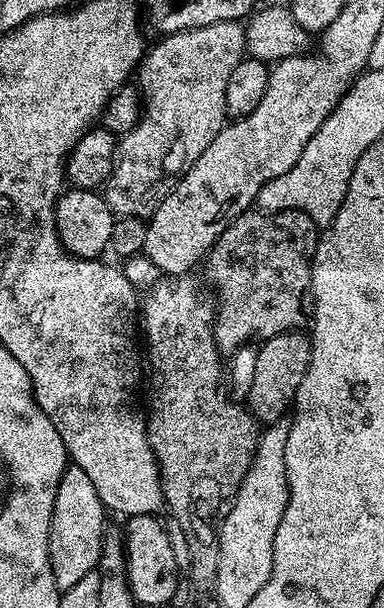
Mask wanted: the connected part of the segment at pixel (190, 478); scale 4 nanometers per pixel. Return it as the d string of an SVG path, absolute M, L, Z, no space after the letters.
M163 276L158 279L156 285L151 286L149 290L145 291L144 297L140 302L140 330L146 333L146 342L144 338L144 354L150 357L150 414L148 413L148 417L146 418L146 435L148 436L148 440L150 441L150 447L152 448L152 452L154 453L154 458L158 462L158 475L162 478L162 496L164 499L165 509L168 511L171 510L174 513L174 518L178 521L178 526L182 529L182 538L186 541L186 558L184 554L184 562L190 565L190 573L188 573L188 579L193 589L195 591L200 592L200 590L210 590L213 591L215 589L216 583L218 581L218 565L220 564L220 544L218 543L218 527L220 525L220 514L217 514L216 511L213 510L210 506L215 506L219 512L225 511L227 507L229 507L230 503L234 501L234 497L236 496L236 492L240 488L240 484L244 480L244 476L248 472L248 468L252 464L252 460L254 459L254 450L258 446L258 437L260 435L260 423L259 421L250 413L245 405L240 401L233 402L232 399L226 395L226 390L222 387L222 361L224 361L223 355L220 353L218 345L214 342L214 311L216 309L215 303L206 296L205 292L202 291L203 283L199 281L197 282L194 279L194 276Z

